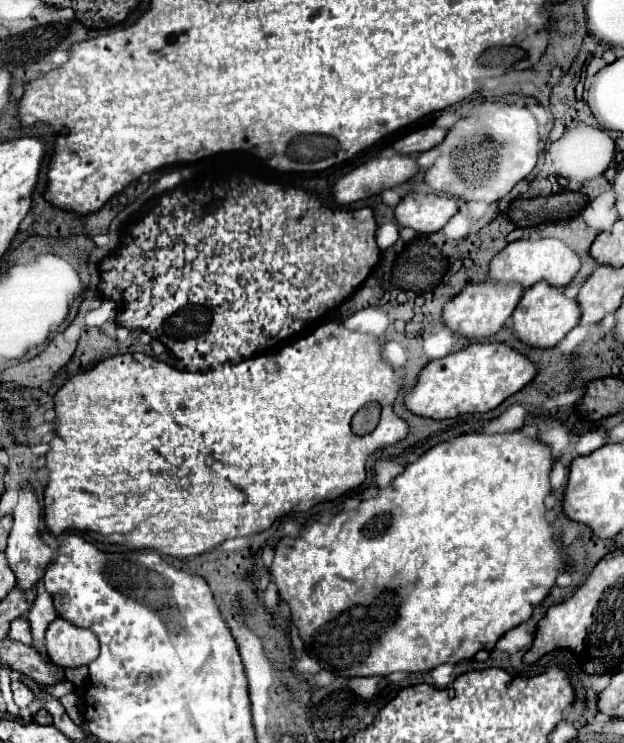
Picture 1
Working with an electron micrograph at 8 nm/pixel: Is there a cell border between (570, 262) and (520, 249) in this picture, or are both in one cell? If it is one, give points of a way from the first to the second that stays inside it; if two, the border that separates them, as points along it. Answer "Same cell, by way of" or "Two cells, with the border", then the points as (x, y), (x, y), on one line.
Same cell, by way of (554, 263), (534, 263)

